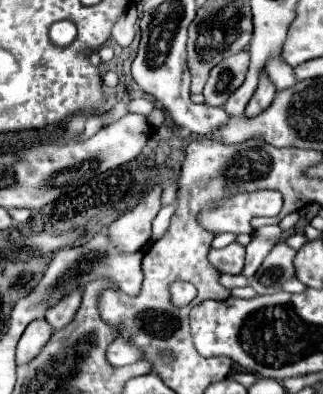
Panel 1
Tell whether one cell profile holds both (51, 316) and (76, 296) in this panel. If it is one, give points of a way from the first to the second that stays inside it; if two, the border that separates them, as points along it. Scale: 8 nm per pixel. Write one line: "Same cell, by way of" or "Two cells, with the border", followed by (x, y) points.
Same cell, by way of (63, 305)

